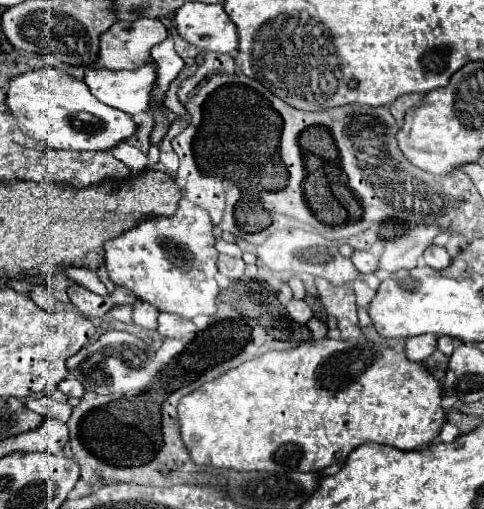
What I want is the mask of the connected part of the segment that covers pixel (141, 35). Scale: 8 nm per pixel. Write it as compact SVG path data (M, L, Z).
M139 18L135 22L115 22L103 36L101 36L101 48L99 56L93 64L93 68L107 68L107 70L131 70L135 66L143 66L143 62L151 62L153 66L155 60L151 58L151 48L161 44L165 40L165 26L161 20L151 20L151 18Z

